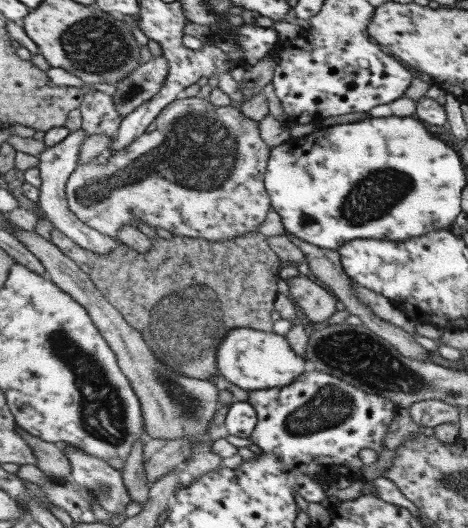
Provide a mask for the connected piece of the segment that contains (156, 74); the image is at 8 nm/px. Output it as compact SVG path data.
M164 55L153 57L125 75L124 80L115 85L116 92L111 96L115 110L121 117L130 114L162 89L167 75L168 59Z

